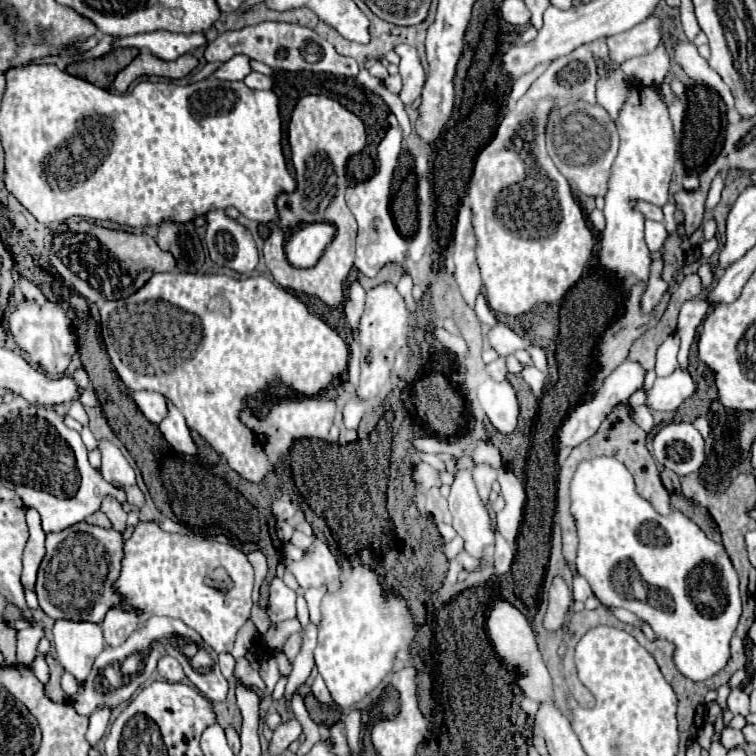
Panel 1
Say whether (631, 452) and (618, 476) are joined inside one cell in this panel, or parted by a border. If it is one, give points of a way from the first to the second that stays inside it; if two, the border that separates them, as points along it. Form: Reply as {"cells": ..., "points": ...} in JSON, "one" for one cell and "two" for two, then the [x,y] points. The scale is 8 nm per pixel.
{"cells":"two","points":[[581,464],[584,460],[591,457],[612,457],[620,460],[631,471],[638,494],[649,502]]}

